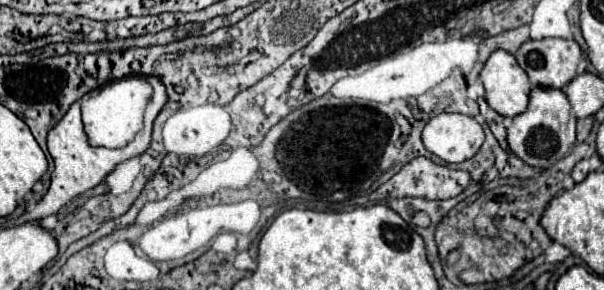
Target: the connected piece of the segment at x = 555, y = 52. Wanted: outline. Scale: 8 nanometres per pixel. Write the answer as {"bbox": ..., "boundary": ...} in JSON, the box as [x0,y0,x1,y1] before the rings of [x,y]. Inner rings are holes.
{"bbox":[516,38,582,88],"boundary":[[[542,38],[528,40],[516,52],[518,64],[526,70],[532,86],[562,88],[574,76],[582,50],[574,40]]]}

